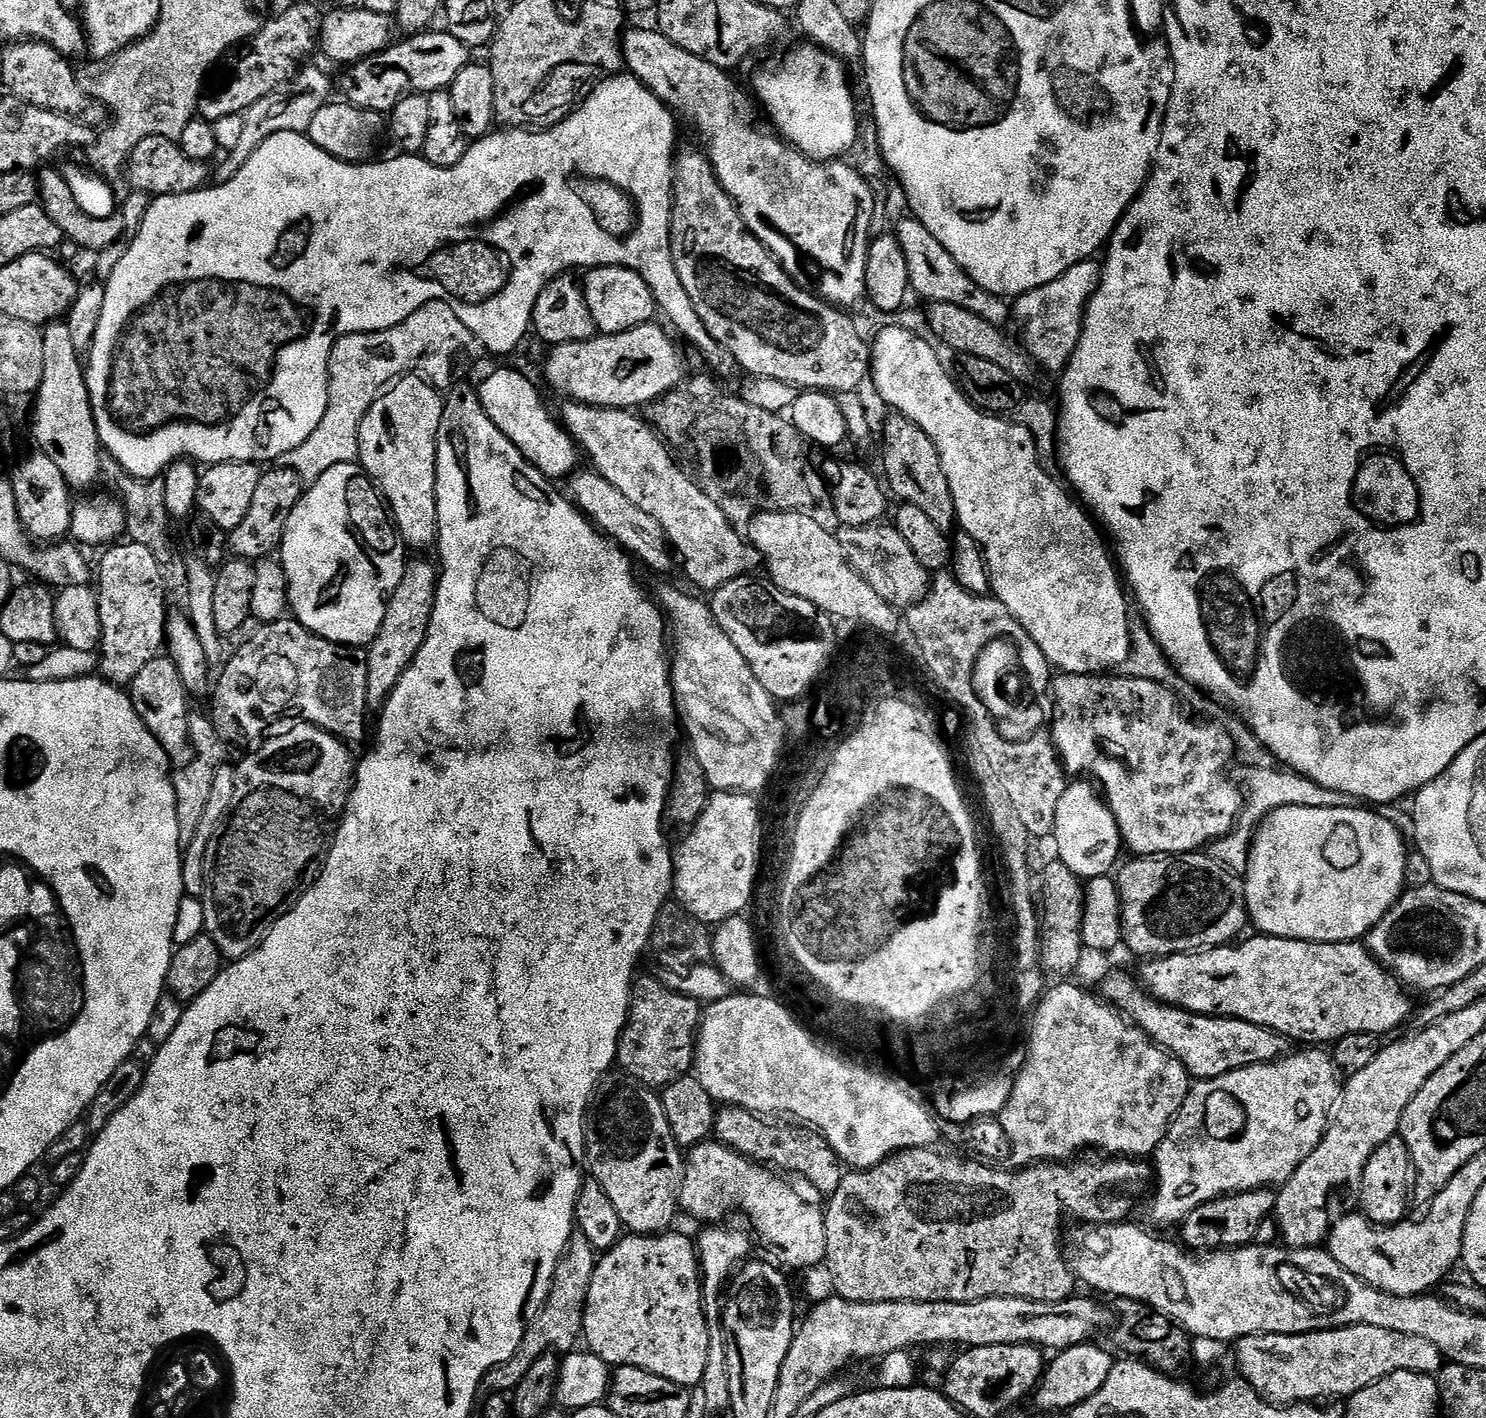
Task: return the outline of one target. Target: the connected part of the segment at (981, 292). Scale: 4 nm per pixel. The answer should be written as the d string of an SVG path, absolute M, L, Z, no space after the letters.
M907 219L895 221L894 235L902 246L902 254L906 258L909 289L915 295L917 292L924 302L954 302L954 306L962 306L962 310L970 310L978 314L978 318L986 318L986 322L1007 325L1007 320L1008 323L1010 320L1009 301L1003 296L990 294L982 286L978 286L978 282L974 282L974 278L970 278L966 270L962 270L962 266L954 262L946 246L942 246L942 242L938 242L938 238L934 238L934 234L930 234L930 230L926 230L926 226L922 226L920 220Z

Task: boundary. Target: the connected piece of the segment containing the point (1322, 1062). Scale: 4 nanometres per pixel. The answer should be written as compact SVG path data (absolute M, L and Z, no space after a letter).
M1308 1046L1300 1051L1304 1052L1294 1053L1295 1051L1293 1051L1291 1054L1285 1054L1280 1059L1271 1060L1265 1064L1251 1064L1245 1068L1222 1074L1218 1078L1196 1080L1189 1087L1184 1105L1180 1107L1178 1114L1168 1125L1168 1133L1162 1138L1162 1142L1156 1147L1154 1153L1154 1161L1156 1160L1156 1168L1154 1164L1154 1192L1156 1188L1156 1197L1152 1200L1152 1216L1158 1223L1176 1226L1183 1222L1198 1206L1211 1200L1218 1200L1222 1196L1233 1196L1236 1192L1249 1192L1255 1188L1283 1185L1284 1181L1294 1174L1294 1170L1298 1170L1301 1162L1316 1149L1318 1142L1324 1137L1324 1130L1332 1115L1332 1110L1338 1103L1342 1084L1339 1079L1336 1081L1338 1069L1327 1051L1316 1046Z

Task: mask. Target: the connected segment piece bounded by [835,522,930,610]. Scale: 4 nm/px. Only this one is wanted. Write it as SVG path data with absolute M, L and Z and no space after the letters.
M877 522L867 524L864 528L841 527L840 532L835 533L835 538L852 569L870 584L878 598L897 610L907 610L927 592L930 573L922 566L922 562L918 562L918 558L914 558L914 550L910 550L906 538L898 534L896 527L888 525L887 528L886 525L887 523Z

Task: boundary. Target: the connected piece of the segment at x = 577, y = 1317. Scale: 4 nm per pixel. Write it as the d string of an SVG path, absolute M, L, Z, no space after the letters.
M579 1234L573 1235L568 1242L564 1257L556 1267L550 1294L540 1313L525 1327L518 1350L505 1364L499 1364L484 1375L484 1380L480 1383L480 1392L485 1397L515 1393L518 1382L526 1378L526 1370L530 1370L530 1366L534 1366L538 1358L542 1358L547 1352L567 1354L581 1343L584 1331L584 1307L590 1282L594 1278L597 1259L598 1253L590 1246L588 1239Z

